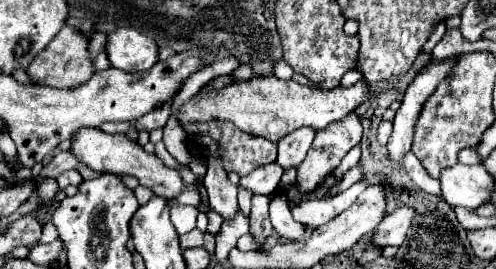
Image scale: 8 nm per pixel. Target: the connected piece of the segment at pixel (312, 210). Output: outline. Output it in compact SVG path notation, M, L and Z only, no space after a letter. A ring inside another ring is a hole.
M356 182L336 198L304 200L292 208L292 216L296 222L328 222L344 212L360 196L360 192L364 192L366 186L366 182Z

